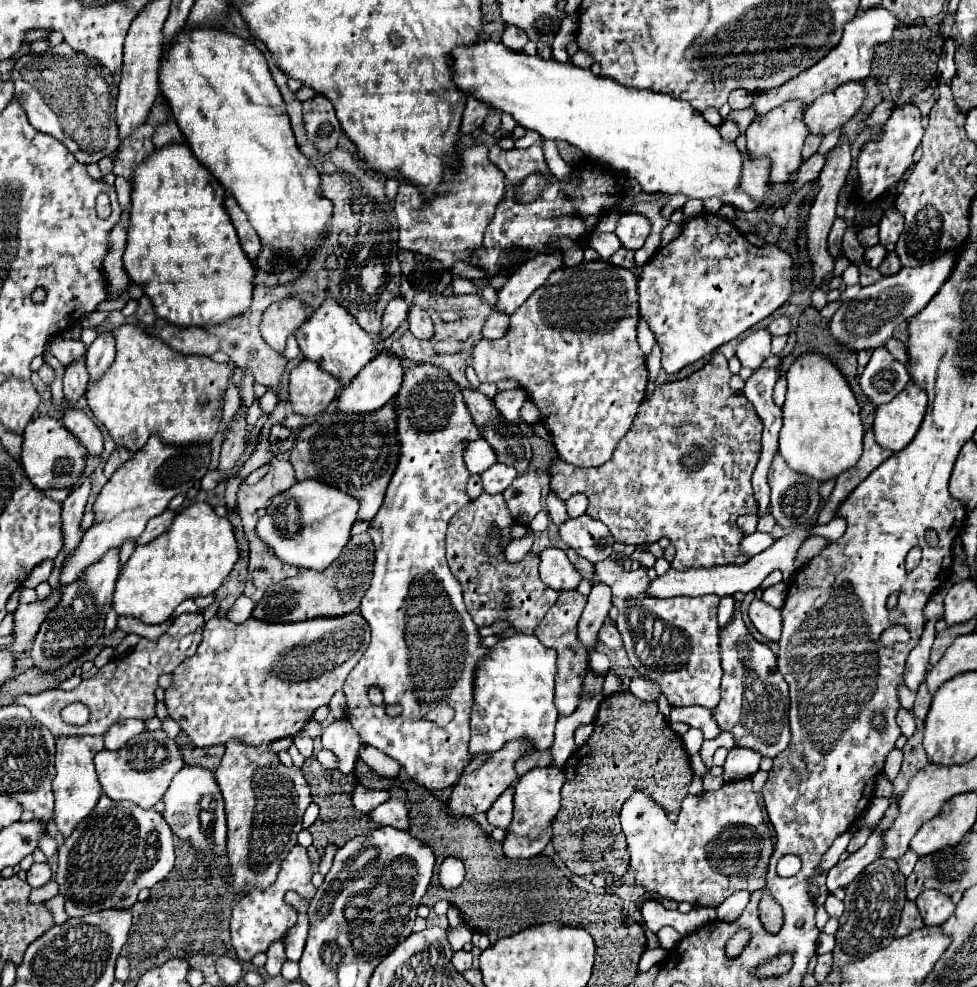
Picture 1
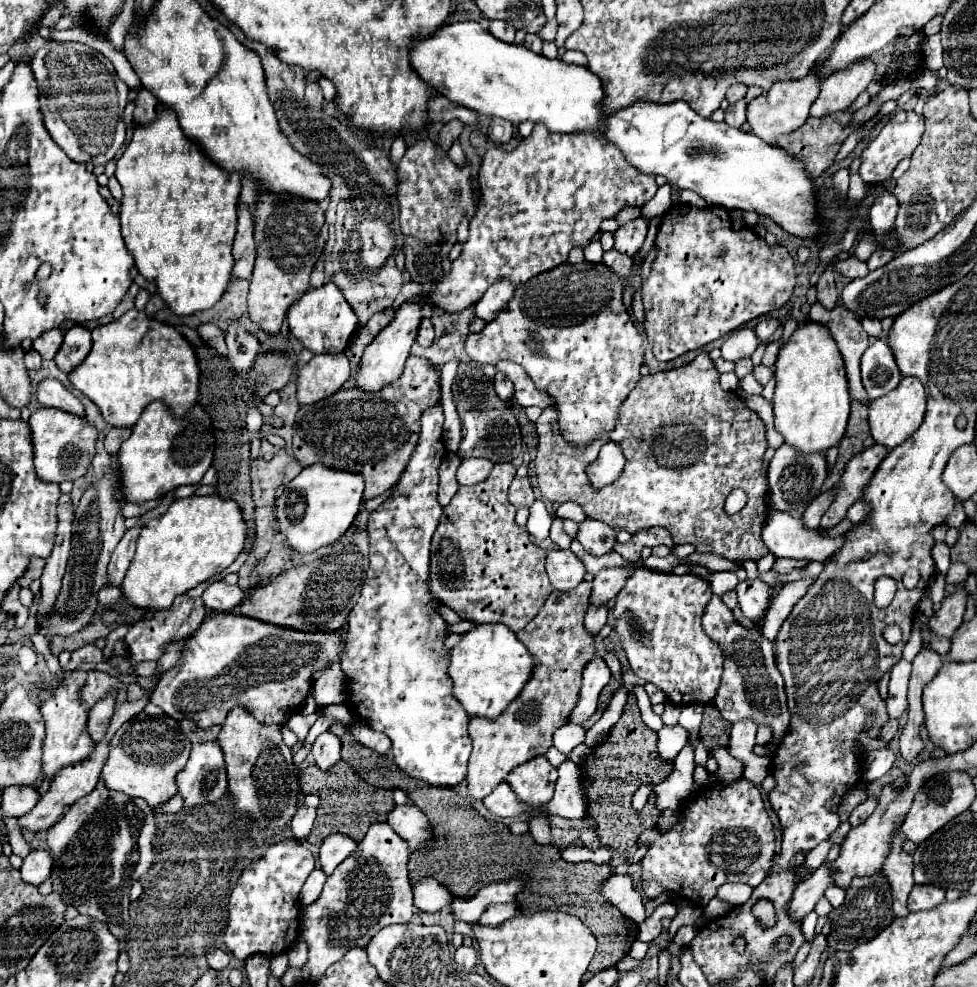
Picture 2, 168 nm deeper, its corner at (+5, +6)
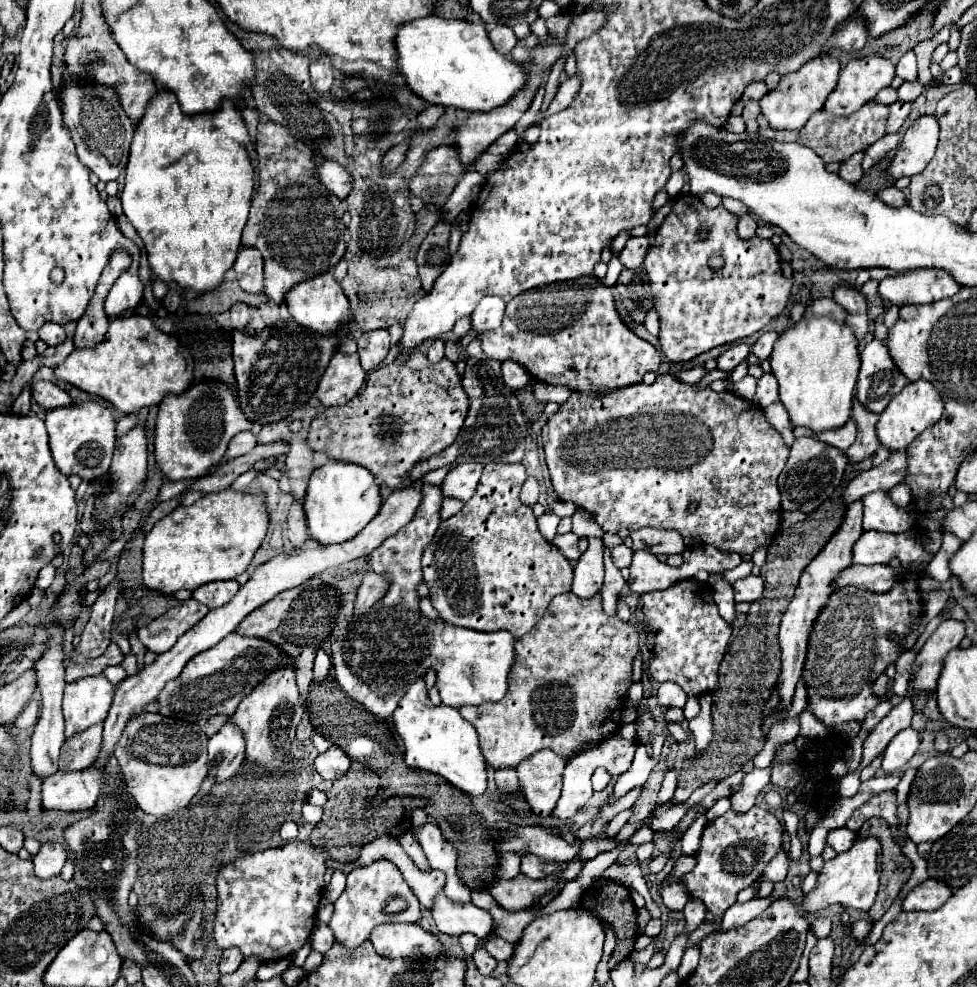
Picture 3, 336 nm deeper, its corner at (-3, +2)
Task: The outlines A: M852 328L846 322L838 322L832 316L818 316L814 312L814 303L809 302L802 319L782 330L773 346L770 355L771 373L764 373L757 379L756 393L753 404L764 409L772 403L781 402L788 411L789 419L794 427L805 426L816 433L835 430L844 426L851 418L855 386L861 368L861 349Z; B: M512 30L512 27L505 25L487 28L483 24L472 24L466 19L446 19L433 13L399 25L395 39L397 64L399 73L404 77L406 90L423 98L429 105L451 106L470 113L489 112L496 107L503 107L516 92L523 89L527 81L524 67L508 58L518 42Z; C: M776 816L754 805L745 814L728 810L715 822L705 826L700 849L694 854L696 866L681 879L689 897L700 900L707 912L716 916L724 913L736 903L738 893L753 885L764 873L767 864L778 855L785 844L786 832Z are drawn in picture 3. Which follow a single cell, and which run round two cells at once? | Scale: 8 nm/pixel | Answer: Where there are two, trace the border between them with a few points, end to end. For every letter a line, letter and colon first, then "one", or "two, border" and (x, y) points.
A: two, border (770, 373), (777, 381), (779, 400)
B: two, border (488, 28), (487, 35), (491, 45), (507, 56)
C: one

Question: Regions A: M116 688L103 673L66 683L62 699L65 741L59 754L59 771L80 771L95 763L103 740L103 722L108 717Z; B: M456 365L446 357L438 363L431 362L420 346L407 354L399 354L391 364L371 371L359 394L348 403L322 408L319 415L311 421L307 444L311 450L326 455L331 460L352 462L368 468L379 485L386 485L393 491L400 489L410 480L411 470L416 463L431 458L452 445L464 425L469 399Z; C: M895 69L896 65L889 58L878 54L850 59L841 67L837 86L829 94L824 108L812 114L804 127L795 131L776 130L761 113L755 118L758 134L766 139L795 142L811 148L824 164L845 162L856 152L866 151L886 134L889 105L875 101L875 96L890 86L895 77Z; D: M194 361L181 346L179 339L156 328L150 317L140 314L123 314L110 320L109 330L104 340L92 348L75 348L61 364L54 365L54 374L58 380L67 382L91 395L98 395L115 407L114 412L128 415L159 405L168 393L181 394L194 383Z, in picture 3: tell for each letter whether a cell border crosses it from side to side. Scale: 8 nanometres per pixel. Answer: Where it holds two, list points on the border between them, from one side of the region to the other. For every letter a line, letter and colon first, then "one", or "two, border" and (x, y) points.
A: two, border (102, 724), (95, 723), (65, 739)
B: one
C: two, border (874, 100), (867, 101), (856, 111), (848, 115), (835, 115), (823, 109)
D: one

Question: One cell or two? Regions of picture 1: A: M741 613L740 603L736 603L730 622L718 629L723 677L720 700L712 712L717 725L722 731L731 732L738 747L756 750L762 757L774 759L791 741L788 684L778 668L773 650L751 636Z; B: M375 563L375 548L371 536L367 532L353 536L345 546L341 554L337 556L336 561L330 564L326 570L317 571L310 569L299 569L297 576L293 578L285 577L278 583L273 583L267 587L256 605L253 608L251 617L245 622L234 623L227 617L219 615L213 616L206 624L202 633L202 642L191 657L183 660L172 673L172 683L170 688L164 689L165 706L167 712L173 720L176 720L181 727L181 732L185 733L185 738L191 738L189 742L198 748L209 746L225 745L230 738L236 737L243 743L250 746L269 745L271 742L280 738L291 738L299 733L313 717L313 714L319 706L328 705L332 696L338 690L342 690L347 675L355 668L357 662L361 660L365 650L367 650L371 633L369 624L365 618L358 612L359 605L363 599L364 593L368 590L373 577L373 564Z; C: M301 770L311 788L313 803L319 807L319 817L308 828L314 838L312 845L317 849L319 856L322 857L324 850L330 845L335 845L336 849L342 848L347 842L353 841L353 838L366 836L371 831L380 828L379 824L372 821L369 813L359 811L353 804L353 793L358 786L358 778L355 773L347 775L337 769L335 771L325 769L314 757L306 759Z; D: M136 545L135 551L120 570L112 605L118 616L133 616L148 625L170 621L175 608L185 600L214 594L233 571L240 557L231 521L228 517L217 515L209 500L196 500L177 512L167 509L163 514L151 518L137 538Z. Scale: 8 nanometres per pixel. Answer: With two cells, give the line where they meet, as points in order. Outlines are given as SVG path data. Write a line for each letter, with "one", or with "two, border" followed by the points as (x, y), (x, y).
A: one
B: two, border (357, 611), (337, 617), (314, 617), (291, 622), (264, 621), (251, 617)
C: one
D: two, border (176, 512), (162, 533), (147, 544), (137, 545)

